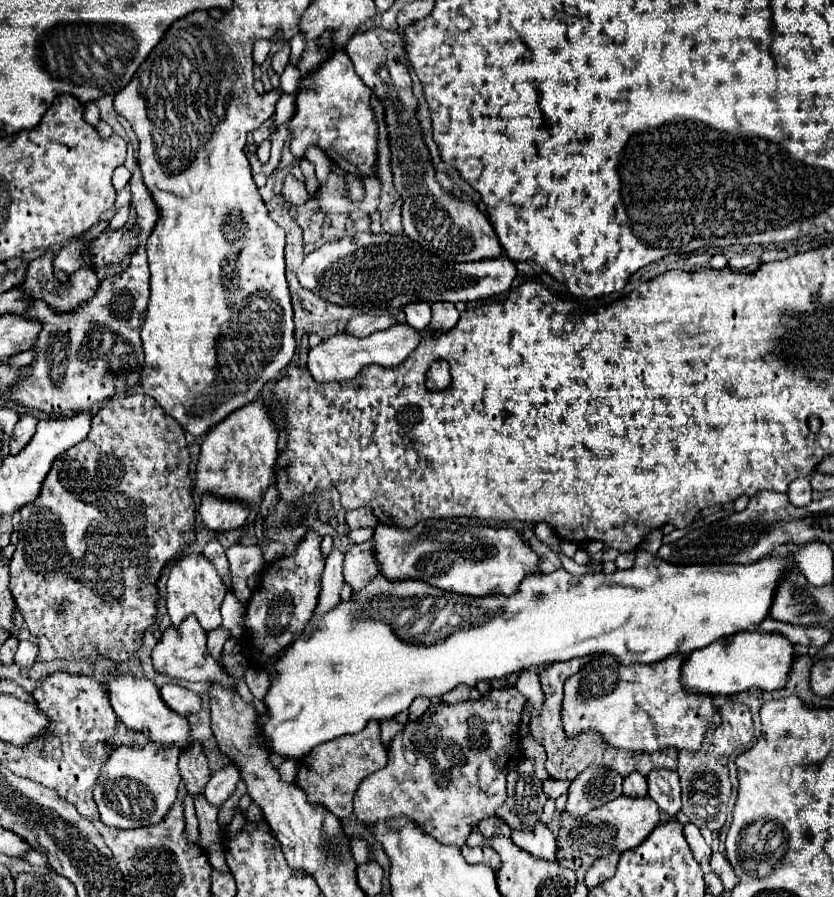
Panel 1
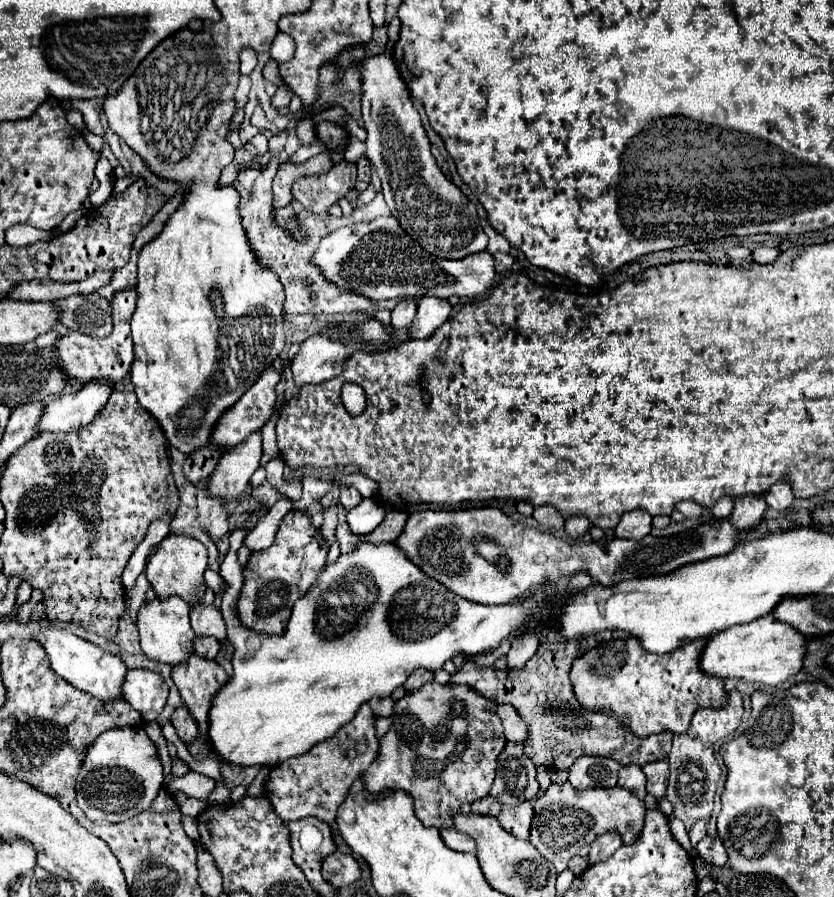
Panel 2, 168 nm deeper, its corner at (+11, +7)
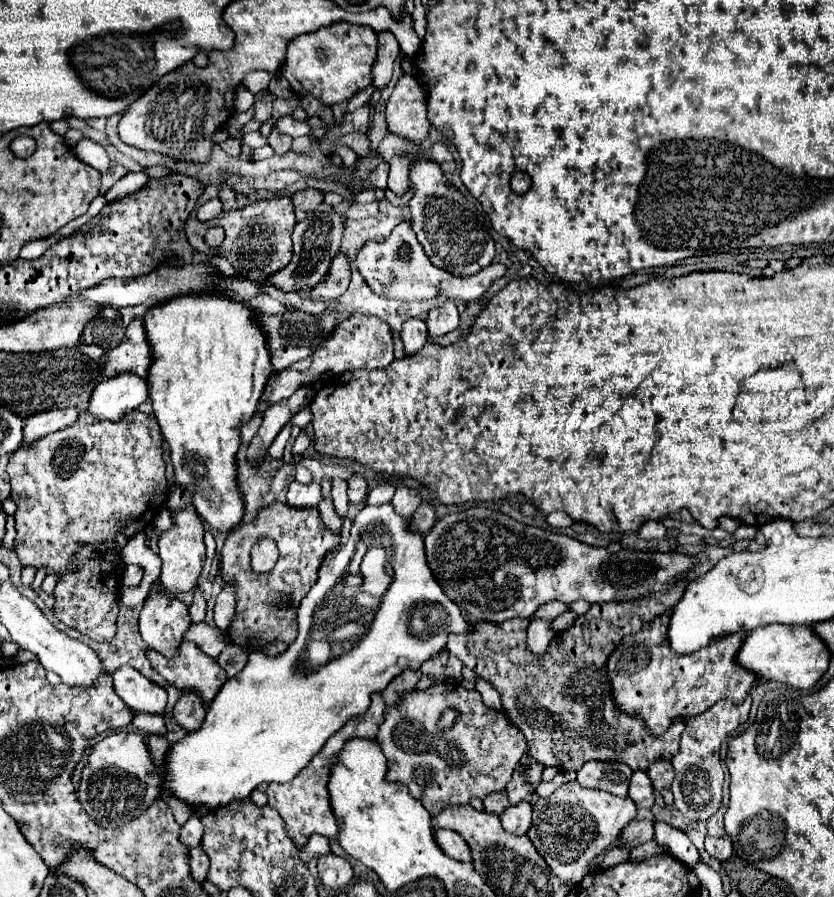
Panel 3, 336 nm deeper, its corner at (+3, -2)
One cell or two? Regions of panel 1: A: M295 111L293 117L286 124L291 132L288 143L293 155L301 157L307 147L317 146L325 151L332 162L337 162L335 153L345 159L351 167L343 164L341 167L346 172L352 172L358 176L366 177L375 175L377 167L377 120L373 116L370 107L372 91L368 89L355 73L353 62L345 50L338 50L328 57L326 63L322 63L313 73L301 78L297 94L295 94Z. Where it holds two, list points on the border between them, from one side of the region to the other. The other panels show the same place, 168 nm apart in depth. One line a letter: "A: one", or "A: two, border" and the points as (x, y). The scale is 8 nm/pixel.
A: one

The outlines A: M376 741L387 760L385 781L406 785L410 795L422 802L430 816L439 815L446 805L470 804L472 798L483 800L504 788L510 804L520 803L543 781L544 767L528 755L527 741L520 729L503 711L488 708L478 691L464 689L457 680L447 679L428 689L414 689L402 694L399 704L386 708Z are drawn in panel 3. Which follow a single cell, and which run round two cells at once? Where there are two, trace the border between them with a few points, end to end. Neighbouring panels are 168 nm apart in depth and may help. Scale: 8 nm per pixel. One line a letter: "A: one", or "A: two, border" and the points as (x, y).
A: two, border (527, 754), (517, 762), (505, 787)

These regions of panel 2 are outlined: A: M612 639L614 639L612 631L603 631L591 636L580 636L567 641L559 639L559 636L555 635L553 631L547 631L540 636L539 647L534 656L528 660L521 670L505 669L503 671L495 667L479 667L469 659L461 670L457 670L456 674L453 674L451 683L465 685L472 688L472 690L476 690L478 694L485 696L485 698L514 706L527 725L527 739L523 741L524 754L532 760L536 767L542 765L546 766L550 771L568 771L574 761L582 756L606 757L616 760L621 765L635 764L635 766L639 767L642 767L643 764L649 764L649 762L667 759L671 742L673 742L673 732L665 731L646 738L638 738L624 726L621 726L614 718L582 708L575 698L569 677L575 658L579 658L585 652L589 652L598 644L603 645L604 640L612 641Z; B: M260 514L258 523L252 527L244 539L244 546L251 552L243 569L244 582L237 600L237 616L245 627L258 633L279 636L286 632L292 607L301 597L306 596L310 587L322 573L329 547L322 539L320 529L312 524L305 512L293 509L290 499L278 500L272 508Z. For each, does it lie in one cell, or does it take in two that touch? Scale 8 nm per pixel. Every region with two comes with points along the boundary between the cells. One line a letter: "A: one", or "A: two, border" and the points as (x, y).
A: one
B: two, border (292, 509), (281, 519), (272, 543), (268, 547), (251, 553)

